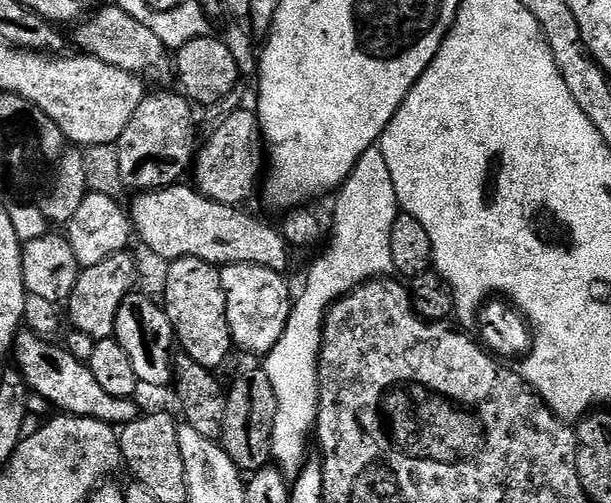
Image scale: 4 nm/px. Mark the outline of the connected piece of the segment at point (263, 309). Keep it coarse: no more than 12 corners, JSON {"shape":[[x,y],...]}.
{"shape":[[219,269],[232,342],[266,355],[289,323],[287,277]]}

